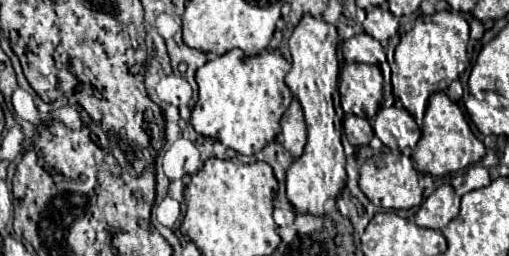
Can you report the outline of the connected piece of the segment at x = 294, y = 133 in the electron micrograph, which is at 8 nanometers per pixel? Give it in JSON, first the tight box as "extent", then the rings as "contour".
{"extent":[281,98,307,158],"contour":[[[297,98],[289,104],[281,118],[281,130],[283,130],[283,146],[297,158],[303,152],[307,130],[305,130],[305,120],[303,120],[303,108]]]}

